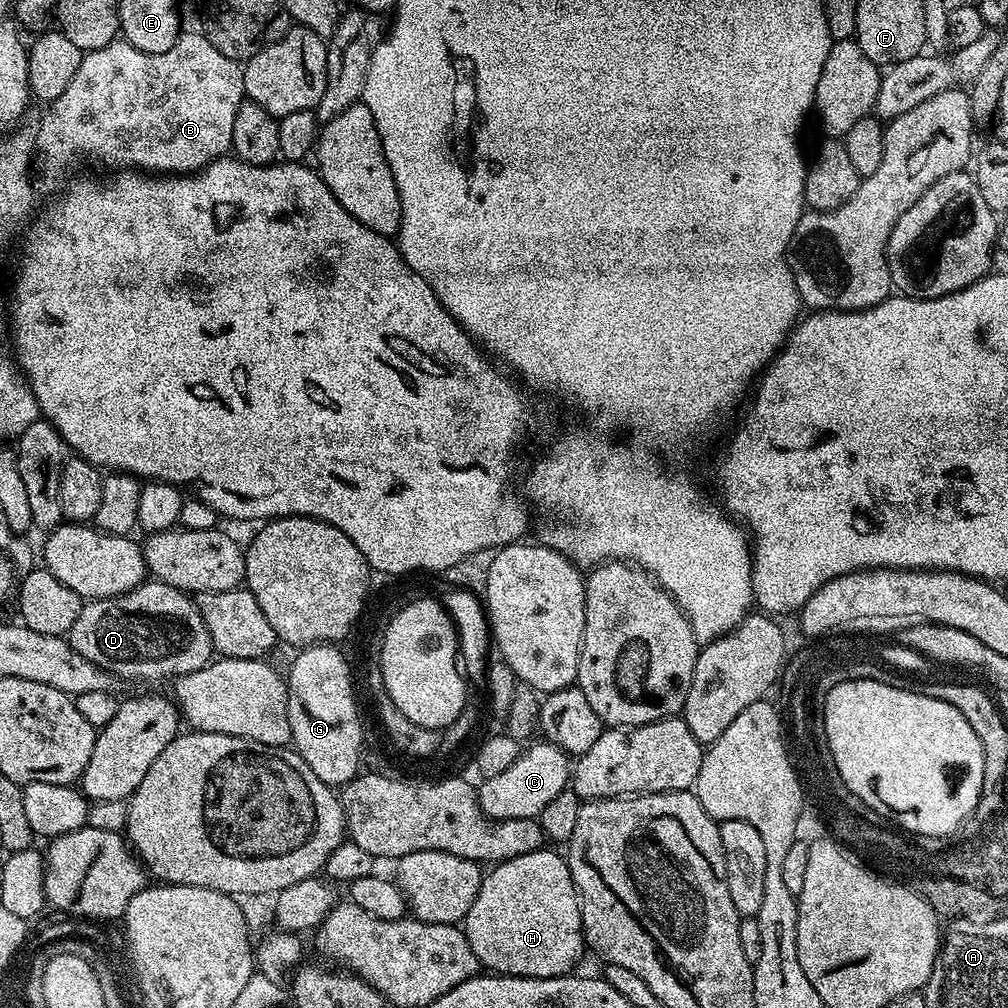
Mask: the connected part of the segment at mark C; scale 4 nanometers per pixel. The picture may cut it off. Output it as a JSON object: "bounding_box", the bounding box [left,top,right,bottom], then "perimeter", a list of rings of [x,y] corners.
{"bounding_box":[478,742,570,820],"perimeter":[[[532,742],[527,745],[521,751],[519,758],[514,762],[514,766],[509,766],[508,769],[502,770],[502,774],[494,774],[493,776],[487,777],[483,781],[484,785],[479,785],[478,795],[480,798],[480,805],[482,810],[488,816],[490,820],[509,820],[510,818],[536,818],[539,817],[542,810],[546,810],[546,806],[550,806],[550,802],[554,802],[554,798],[558,798],[558,794],[562,794],[566,791],[570,784],[570,757],[567,752],[563,752],[557,744],[551,744],[549,742],[541,742],[542,744],[536,744]]]}

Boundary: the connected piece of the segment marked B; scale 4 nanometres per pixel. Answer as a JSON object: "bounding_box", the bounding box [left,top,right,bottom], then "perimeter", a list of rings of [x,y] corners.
{"bounding_box":[35,31,245,174],"perimeter":[[[185,31],[176,39],[174,46],[170,46],[170,50],[162,54],[146,54],[130,46],[128,40],[117,38],[111,40],[106,46],[102,46],[102,50],[84,53],[74,78],[70,78],[70,86],[66,86],[66,90],[62,90],[62,94],[58,94],[58,98],[51,101],[50,106],[45,107],[48,109],[45,110],[44,117],[39,117],[36,126],[35,155],[39,159],[41,156],[45,166],[53,168],[56,172],[62,171],[67,164],[72,164],[83,156],[92,160],[97,152],[101,162],[106,167],[112,168],[108,170],[143,170],[148,174],[191,174],[201,171],[207,164],[220,159],[221,156],[229,155],[234,134],[234,114],[238,112],[238,106],[244,103],[245,99],[243,67],[237,61],[226,58],[226,54],[222,54],[222,50],[218,50],[218,46],[210,43],[199,31]]]}

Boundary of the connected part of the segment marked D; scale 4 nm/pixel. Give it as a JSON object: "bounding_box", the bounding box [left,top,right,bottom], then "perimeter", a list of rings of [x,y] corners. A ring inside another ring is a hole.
{"bounding_box":[66,578,214,680],"perimeter":[[[155,578],[121,596],[87,601],[81,607],[78,618],[74,618],[74,626],[67,632],[66,639],[68,647],[78,650],[78,654],[98,666],[101,672],[113,677],[121,676],[124,680],[179,678],[206,667],[214,656],[210,630],[206,630],[206,622],[202,622],[195,599],[189,593]]]}

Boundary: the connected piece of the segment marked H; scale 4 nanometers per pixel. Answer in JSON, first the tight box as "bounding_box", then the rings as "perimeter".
{"bounding_box":[462,850,586,978],"perimeter":[[[541,850],[503,860],[485,875],[480,883],[478,898],[464,916],[462,927],[470,942],[470,950],[485,969],[501,976],[529,976],[554,978],[567,976],[586,952],[584,927],[580,913],[580,895],[572,881],[568,861],[556,852]]]}

